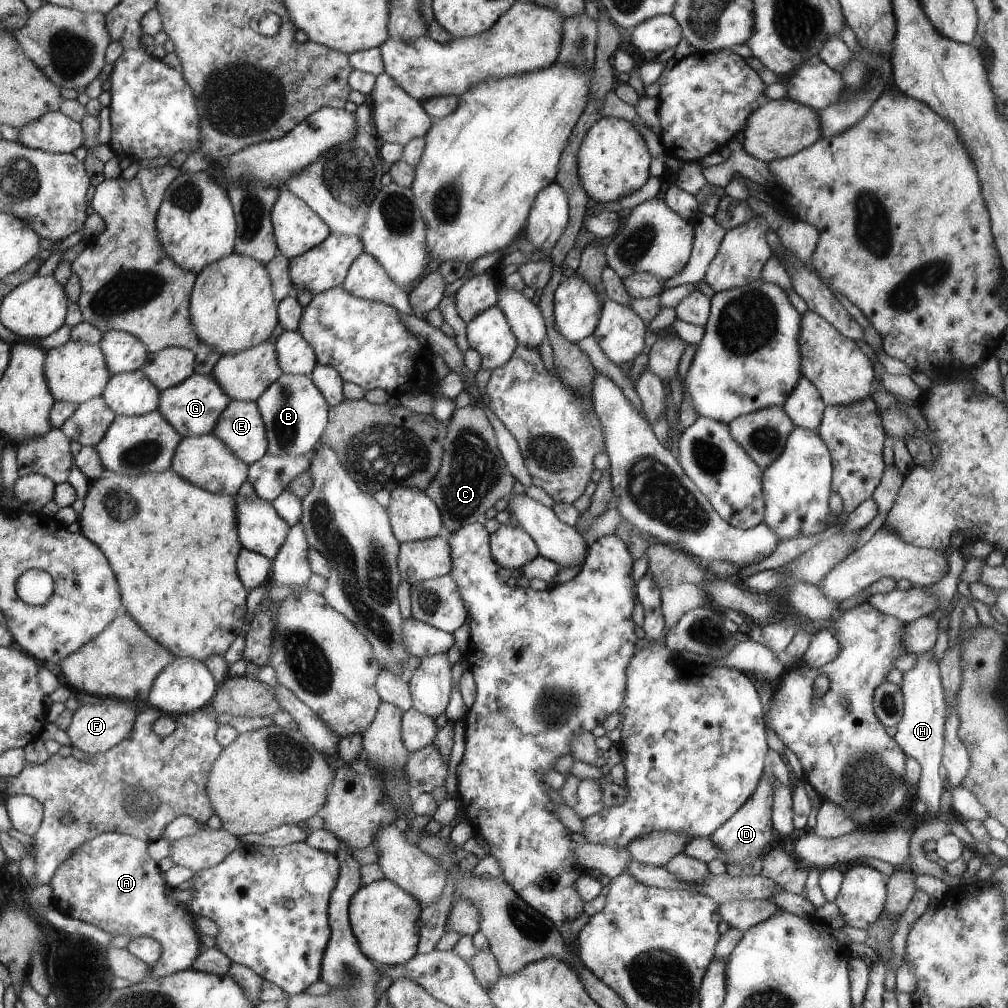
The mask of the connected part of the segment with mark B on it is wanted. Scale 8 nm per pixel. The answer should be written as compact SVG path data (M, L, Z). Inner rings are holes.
M282 374L277 381L267 386L255 404L266 425L267 454L295 458L309 453L321 442L323 430L327 425L329 406L308 375Z

